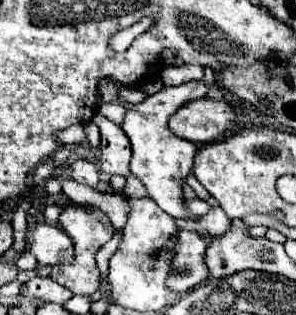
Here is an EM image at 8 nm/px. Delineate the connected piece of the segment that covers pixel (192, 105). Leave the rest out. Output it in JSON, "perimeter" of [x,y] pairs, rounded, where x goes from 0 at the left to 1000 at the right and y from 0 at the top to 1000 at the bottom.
{"perimeter":[[[679,308],[625,327],[571,371],[571,410],[652,454],[720,454],[787,397],[794,352],[760,321]]]}

